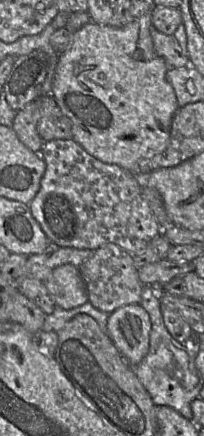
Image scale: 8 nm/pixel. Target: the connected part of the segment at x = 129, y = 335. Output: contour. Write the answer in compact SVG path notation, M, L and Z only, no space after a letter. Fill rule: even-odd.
M140 304L122 306L107 321L109 337L130 365L140 363L149 352L150 317Z

